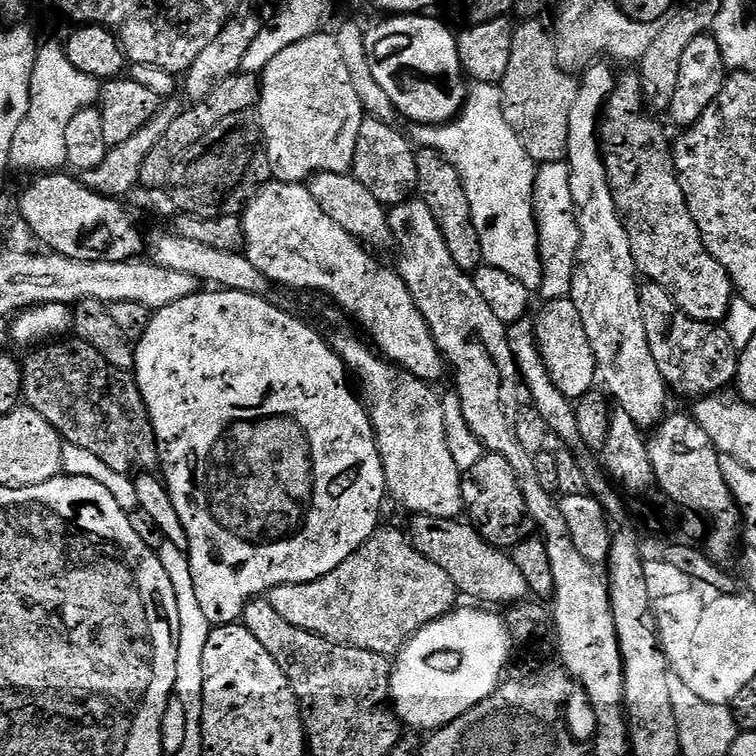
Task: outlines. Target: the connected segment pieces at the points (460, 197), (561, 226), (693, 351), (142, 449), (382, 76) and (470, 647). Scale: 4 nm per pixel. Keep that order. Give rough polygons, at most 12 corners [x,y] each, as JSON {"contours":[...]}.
{"contours":[[[419,147],[417,197],[454,262],[483,265],[481,242],[458,172]],[[565,161],[537,169],[546,302],[570,293],[581,242]],[[639,285],[648,326],[672,324],[659,353],[667,387],[714,396],[736,378],[720,324],[692,320],[662,286]],[[70,338],[21,363],[23,401],[124,476],[160,447],[132,372]],[[432,14],[365,31],[375,81],[413,125],[455,120],[470,87]],[[457,607],[395,657],[390,704],[443,728],[505,675],[505,621]]]}

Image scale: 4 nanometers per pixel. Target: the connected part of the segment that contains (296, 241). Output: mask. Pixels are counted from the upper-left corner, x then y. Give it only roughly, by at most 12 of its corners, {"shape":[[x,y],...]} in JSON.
{"shape":[[304,184],[248,201],[243,255],[273,285],[329,296],[391,363],[443,378],[399,271]]}

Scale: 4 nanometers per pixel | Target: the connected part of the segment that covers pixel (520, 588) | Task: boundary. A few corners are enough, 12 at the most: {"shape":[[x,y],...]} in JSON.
{"shape":[[413,515],[416,552],[484,606],[529,599],[505,549],[471,523]]}

